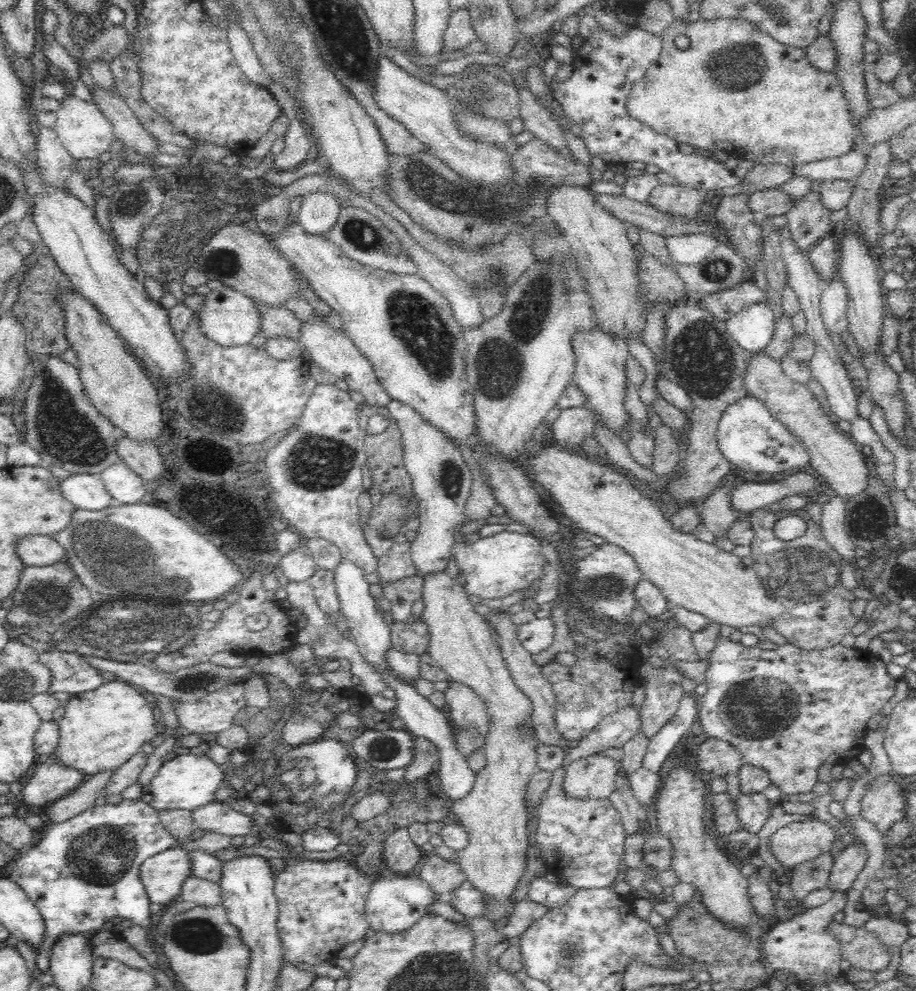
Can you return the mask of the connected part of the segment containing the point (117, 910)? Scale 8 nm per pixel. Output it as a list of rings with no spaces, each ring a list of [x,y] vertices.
[[[141,798],[137,801],[123,801],[119,805],[94,806],[86,812],[79,814],[78,817],[73,818],[70,822],[63,822],[62,824],[58,824],[58,826],[51,826],[44,835],[40,836],[39,839],[35,839],[32,845],[25,850],[21,850],[15,857],[12,867],[9,869],[9,879],[16,883],[18,887],[28,895],[28,898],[34,902],[40,911],[40,914],[44,917],[48,938],[44,944],[44,949],[48,952],[53,949],[55,941],[62,935],[80,933],[81,935],[90,937],[94,934],[94,930],[98,930],[98,928],[101,929],[104,922],[108,922],[110,918],[114,918],[115,916],[123,918],[125,924],[132,923],[138,925],[140,928],[146,930],[147,934],[150,932],[153,932],[154,934],[156,933],[158,919],[155,918],[152,911],[150,911],[151,902],[148,898],[145,886],[142,884],[141,866],[145,863],[147,858],[178,846],[178,841],[172,837],[164,827],[162,827],[161,820],[159,819],[159,812],[154,809],[154,807],[151,807],[148,803],[144,802]]]

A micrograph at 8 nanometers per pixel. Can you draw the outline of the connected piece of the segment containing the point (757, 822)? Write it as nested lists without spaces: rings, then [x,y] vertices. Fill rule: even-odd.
[[[762,793],[753,795],[741,794],[735,809],[742,830],[759,836],[763,826],[770,817],[772,804]]]

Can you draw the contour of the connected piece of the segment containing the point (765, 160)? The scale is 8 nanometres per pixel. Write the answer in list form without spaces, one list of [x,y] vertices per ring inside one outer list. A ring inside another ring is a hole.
[[[697,17],[684,20],[674,19],[668,26],[666,33],[661,36],[661,51],[655,64],[650,66],[648,72],[642,80],[634,84],[630,100],[628,100],[628,111],[630,115],[650,129],[657,131],[661,136],[670,138],[678,146],[680,144],[690,145],[696,152],[704,157],[712,157],[716,150],[728,153],[730,157],[745,158],[751,160],[755,165],[778,164],[788,167],[809,165],[821,160],[835,159],[846,156],[853,150],[856,140],[855,127],[851,124],[849,107],[847,106],[845,95],[838,83],[836,74],[823,74],[815,70],[805,58],[803,49],[795,46],[786,46],[778,42],[773,36],[762,32],[754,23],[746,22],[743,18],[719,18],[716,20],[706,20]],[[684,34],[690,38],[690,46],[686,50],[676,47],[674,40]]]

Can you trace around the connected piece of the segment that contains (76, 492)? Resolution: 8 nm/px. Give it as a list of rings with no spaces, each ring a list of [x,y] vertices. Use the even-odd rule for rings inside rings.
[[[73,474],[70,478],[60,481],[62,494],[77,508],[98,512],[108,507],[115,507],[118,501],[106,490],[99,475]]]

